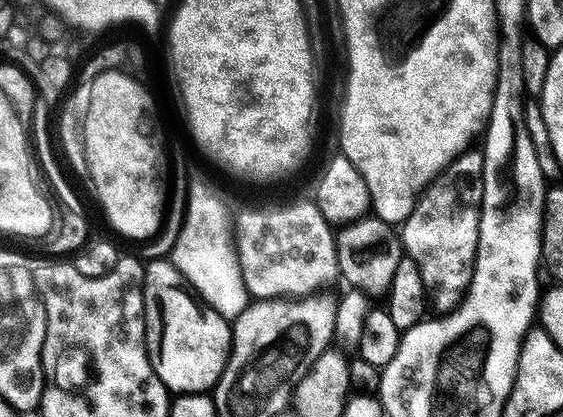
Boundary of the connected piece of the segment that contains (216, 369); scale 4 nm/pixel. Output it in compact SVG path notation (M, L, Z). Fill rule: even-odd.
M152 262L147 265L146 272L150 277L150 288L156 291L156 300L159 313L171 311L174 315L173 329L164 337L164 363L163 369L167 369L169 379L167 383L180 394L204 394L220 380L224 367L228 364L228 355L232 352L232 328L227 324L225 313L216 311L211 304L205 302L199 295L192 296L193 289L186 283L179 267L172 266L167 272L163 263Z

